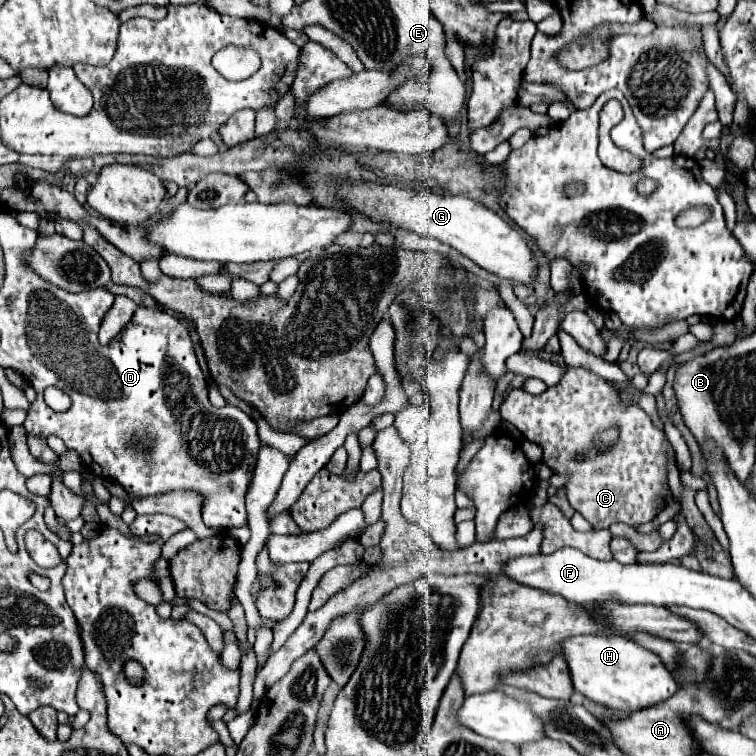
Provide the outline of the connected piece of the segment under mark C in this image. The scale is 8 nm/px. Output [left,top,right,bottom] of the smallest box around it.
[500,353,676,529]

